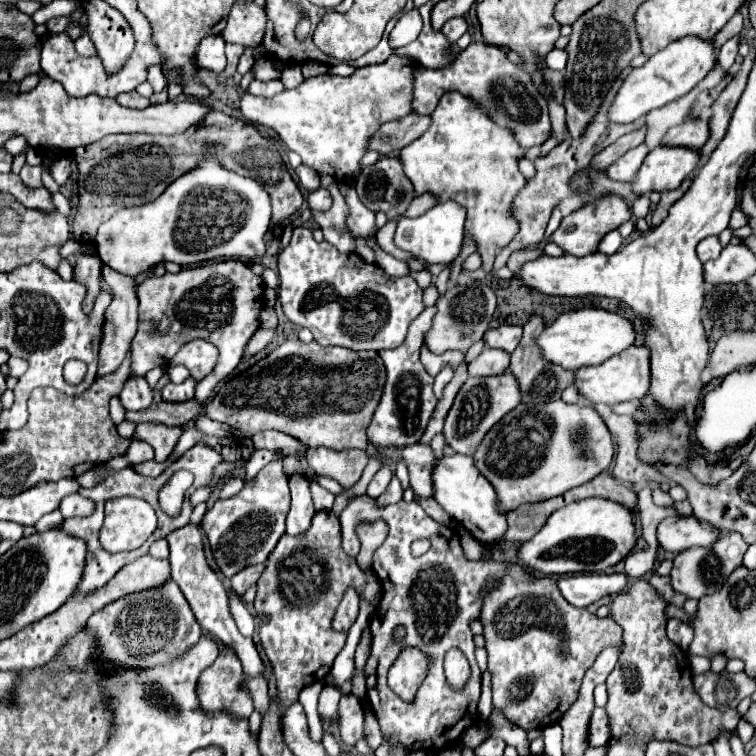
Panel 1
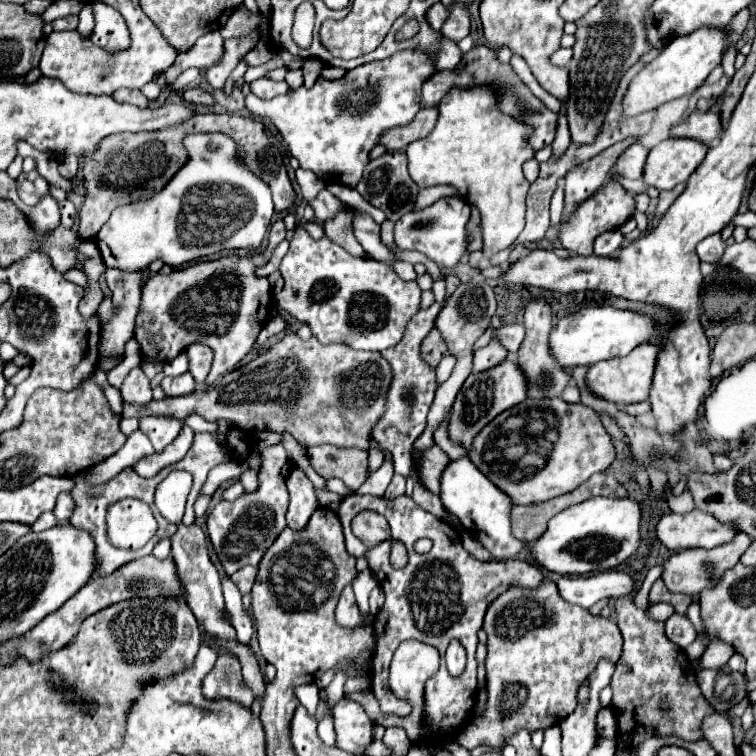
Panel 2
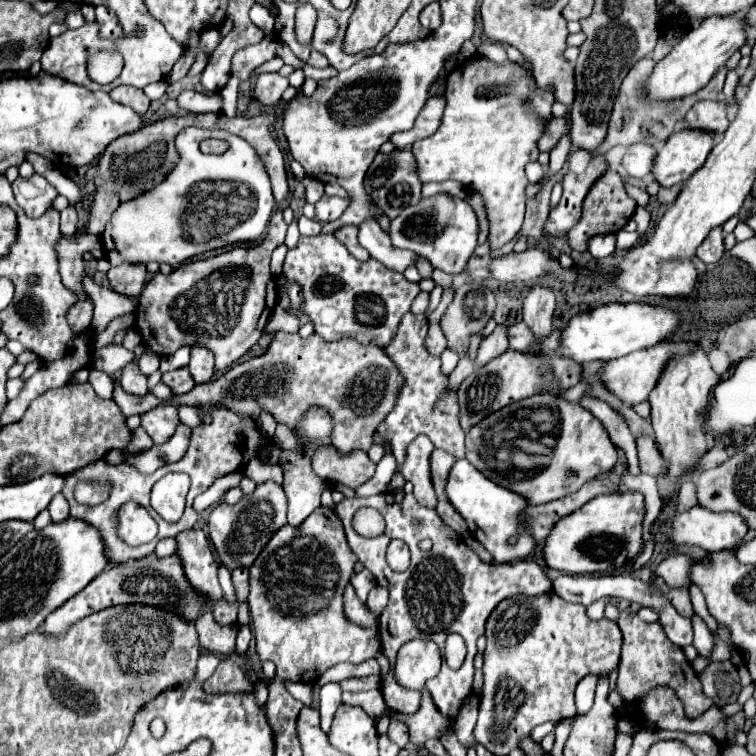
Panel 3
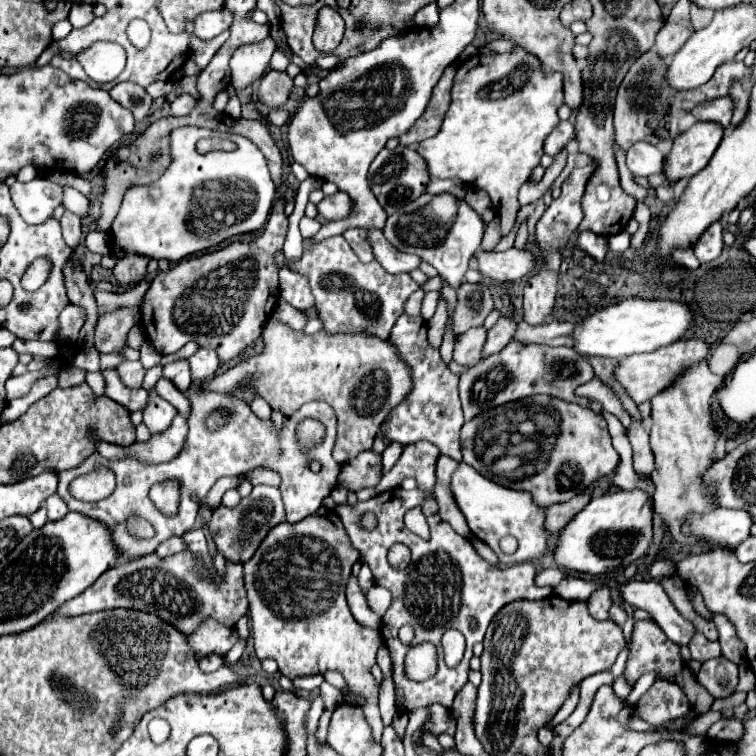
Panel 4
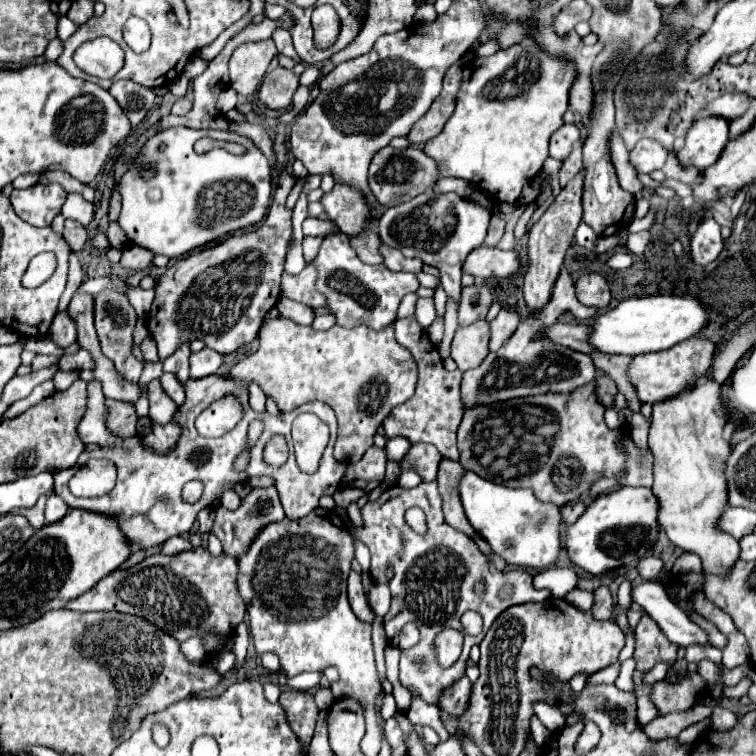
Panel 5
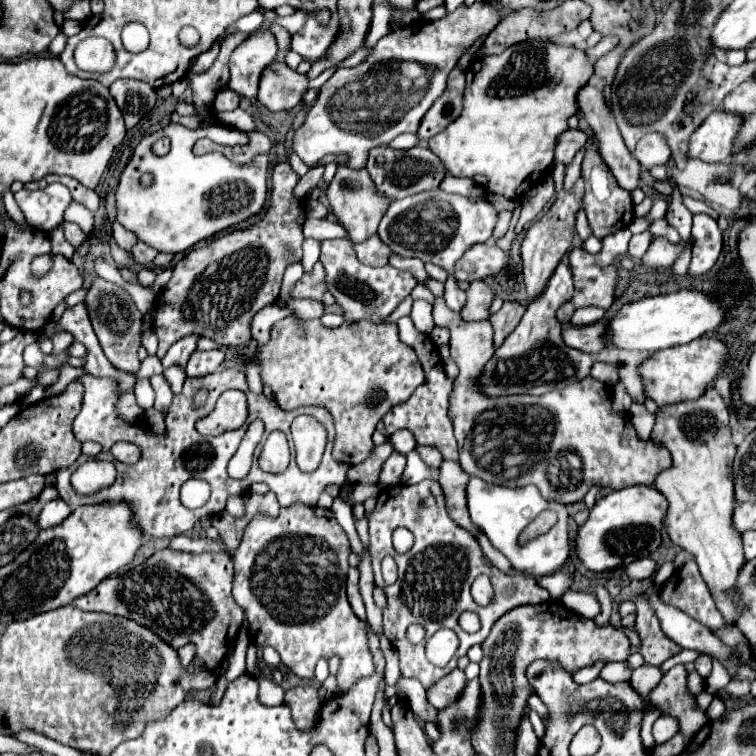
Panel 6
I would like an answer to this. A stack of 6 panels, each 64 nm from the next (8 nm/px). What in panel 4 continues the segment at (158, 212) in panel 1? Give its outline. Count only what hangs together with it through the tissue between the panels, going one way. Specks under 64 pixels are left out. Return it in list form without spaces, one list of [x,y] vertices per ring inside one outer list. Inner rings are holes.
[[[184,126],[176,128],[170,136],[172,140],[172,164],[168,170],[156,180],[156,184],[150,186],[136,186],[128,188],[124,202],[120,206],[120,212],[116,214],[112,226],[110,226],[110,248],[112,256],[116,260],[124,258],[126,254],[138,254],[154,260],[168,260],[178,262],[190,254],[208,250],[212,246],[218,246],[220,242],[238,236],[238,234],[250,234],[264,226],[268,220],[268,214],[272,210],[272,204],[276,200],[276,188],[270,178],[266,160],[262,152],[244,136],[238,134],[222,134],[198,126]],[[202,136],[220,136],[228,138],[236,144],[236,150],[232,152],[210,152],[210,154],[198,154],[196,142]]]

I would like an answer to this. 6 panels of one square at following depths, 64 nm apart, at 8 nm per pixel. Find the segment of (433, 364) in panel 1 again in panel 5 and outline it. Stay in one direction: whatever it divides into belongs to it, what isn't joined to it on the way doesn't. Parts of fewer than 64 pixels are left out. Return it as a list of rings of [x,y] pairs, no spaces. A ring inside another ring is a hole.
[[[436,318],[436,320],[430,324],[430,328],[428,328],[428,338],[432,340],[432,344],[440,344],[442,332],[444,332],[444,320],[442,320],[442,318]]]

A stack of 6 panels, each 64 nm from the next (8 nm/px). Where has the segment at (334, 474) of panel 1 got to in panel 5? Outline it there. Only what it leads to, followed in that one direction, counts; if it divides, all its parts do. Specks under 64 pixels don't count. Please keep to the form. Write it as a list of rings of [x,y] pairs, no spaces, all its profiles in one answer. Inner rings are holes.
[[[366,450],[366,454],[356,464],[348,464],[342,484],[350,488],[366,488],[366,492],[372,492],[384,480],[384,472],[386,450]]]

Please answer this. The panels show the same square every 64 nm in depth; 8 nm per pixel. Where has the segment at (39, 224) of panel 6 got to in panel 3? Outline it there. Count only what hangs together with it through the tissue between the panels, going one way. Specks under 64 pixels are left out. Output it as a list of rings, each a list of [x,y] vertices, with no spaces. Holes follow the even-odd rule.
[[[32,174],[30,178],[18,176],[12,182],[12,188],[14,188],[14,196],[16,196],[18,204],[32,218],[42,216],[46,212],[46,208],[50,208],[54,198],[58,196],[56,188],[52,184],[48,184],[48,180],[42,178],[40,174]]]

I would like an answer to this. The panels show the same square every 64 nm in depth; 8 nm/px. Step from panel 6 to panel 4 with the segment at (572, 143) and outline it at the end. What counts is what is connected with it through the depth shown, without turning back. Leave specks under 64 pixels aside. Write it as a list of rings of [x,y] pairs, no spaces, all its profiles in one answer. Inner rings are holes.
[[[564,120],[560,122],[544,140],[544,152],[554,156],[558,154],[560,148],[564,148],[570,140],[574,138],[574,128],[572,128],[572,122],[570,120]]]

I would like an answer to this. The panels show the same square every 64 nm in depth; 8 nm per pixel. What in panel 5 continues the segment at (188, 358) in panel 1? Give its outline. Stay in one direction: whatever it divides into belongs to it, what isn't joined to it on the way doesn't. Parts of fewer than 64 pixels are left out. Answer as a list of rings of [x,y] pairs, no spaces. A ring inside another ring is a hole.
[[[202,348],[200,352],[194,352],[190,356],[190,378],[204,378],[216,374],[220,366],[222,366],[222,356],[216,350]]]

